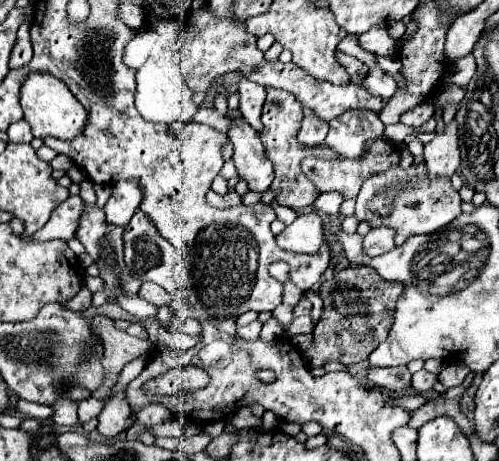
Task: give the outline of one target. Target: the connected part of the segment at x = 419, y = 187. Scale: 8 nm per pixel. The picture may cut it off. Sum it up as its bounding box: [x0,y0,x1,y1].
[355,164,463,244]

